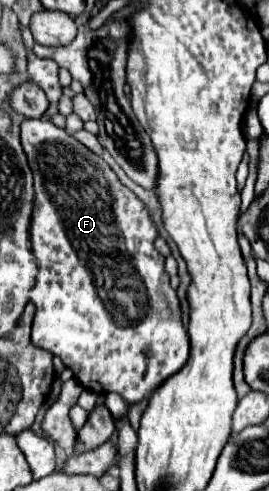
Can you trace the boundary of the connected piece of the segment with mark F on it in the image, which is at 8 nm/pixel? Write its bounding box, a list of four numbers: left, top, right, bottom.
[21,120,189,404]

